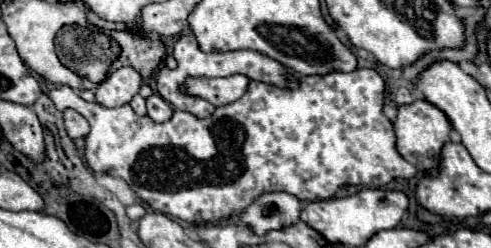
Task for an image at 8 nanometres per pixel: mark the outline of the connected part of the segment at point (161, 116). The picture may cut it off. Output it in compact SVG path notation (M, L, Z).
M151 95L151 97L147 99L147 115L149 115L153 121L157 121L157 123L165 123L165 121L171 119L173 107L171 107L163 97Z

